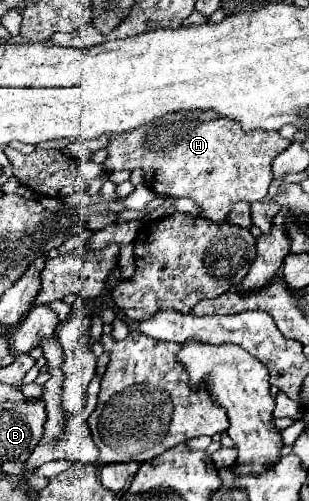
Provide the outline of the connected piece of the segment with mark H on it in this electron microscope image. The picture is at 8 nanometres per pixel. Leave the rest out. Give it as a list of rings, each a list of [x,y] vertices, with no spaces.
[[[177,112],[161,118],[159,124],[141,126],[127,134],[113,134],[103,168],[107,172],[141,168],[147,188],[155,194],[171,198],[187,196],[201,208],[203,218],[223,222],[233,202],[255,202],[267,196],[271,164],[289,144],[291,140],[283,140],[279,132],[243,132],[239,122],[217,118],[213,112]]]

